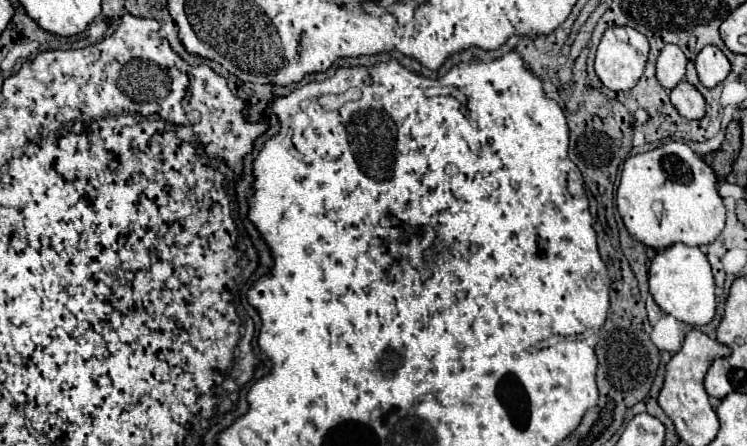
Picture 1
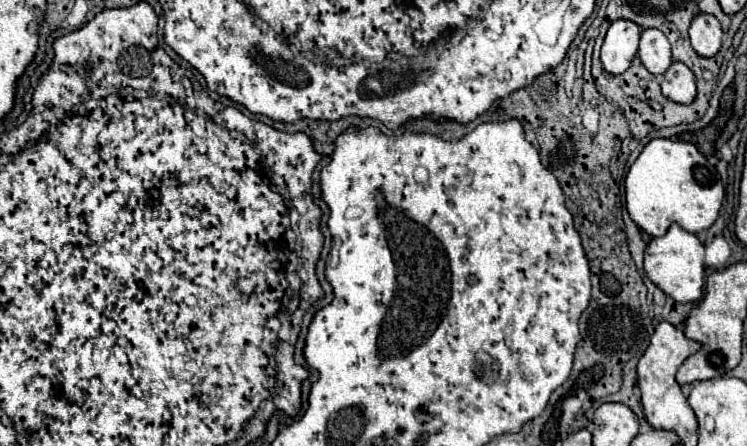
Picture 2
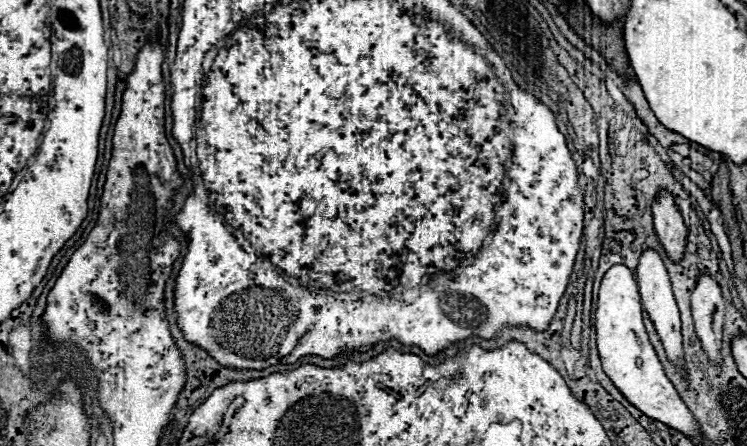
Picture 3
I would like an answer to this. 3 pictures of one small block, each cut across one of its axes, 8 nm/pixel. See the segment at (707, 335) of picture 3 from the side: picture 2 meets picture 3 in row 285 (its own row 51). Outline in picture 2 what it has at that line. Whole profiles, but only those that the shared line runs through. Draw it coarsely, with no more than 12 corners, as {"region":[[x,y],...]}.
{"region":[[712,14],[690,24],[692,48],[714,56],[722,46],[722,26]]}

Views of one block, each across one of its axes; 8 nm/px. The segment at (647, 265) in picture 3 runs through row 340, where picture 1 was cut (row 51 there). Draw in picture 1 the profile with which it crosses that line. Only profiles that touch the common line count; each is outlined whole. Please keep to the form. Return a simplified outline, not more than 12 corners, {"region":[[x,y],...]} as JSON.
{"region":[[668,44],[656,62],[660,84],[672,90],[686,74],[684,52]]}

